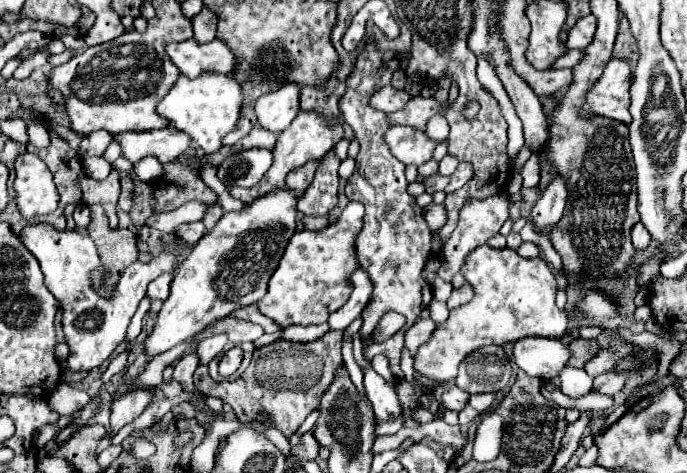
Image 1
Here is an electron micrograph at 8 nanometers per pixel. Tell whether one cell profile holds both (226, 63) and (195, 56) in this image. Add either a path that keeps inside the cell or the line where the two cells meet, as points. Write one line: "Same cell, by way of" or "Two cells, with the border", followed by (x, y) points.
Same cell, by way of (210, 58)

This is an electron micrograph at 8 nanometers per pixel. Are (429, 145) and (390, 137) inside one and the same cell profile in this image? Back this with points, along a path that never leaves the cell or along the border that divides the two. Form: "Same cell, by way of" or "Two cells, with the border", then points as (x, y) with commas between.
Same cell, by way of (418, 152), (397, 149)

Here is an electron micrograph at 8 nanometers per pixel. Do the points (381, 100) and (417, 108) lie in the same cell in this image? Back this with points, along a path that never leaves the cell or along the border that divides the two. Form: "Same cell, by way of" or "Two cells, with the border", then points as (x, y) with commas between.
Two cells, with the border (388, 115), (398, 112), (399, 110), (402, 110), (407, 105), (407, 102), (410, 102), (410, 97)

